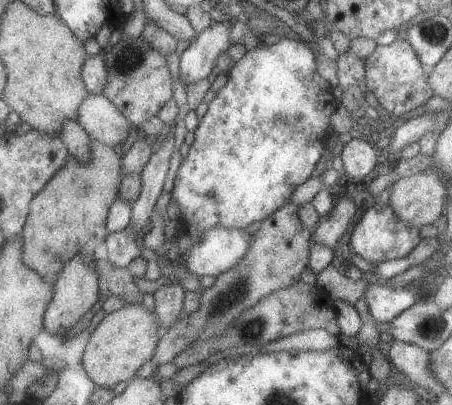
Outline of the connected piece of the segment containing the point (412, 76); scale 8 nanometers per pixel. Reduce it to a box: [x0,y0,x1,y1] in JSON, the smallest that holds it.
[364,40,433,117]

